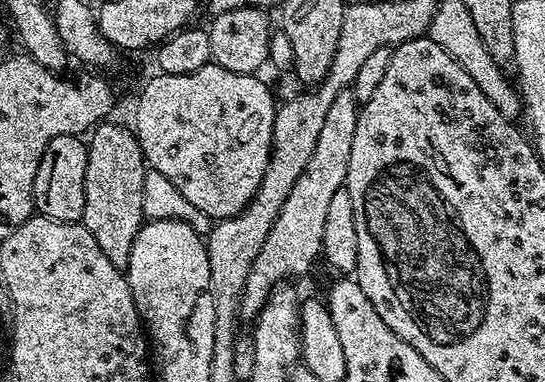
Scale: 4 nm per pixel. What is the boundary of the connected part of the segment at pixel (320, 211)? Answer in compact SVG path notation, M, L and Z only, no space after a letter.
M352 91L340 92L327 109L327 119L315 142L315 150L303 166L303 174L295 178L287 202L279 210L241 291L239 312L242 317L255 318L263 310L278 286L284 285L292 276L301 276L321 256L323 225L327 223L327 209L335 190L345 186L347 166L351 162L351 142L355 138L355 126L359 102Z

